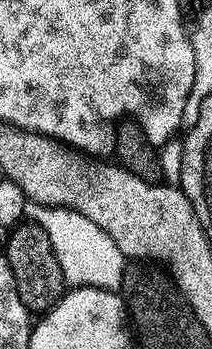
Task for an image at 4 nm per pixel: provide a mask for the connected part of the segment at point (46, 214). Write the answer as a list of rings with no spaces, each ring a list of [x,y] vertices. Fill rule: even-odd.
[[[32,201],[27,203],[26,217],[49,232],[53,252],[57,252],[57,264],[61,264],[63,280],[68,287],[92,286],[98,290],[114,291],[122,287],[125,257],[117,244],[93,220],[65,206],[48,206]]]

